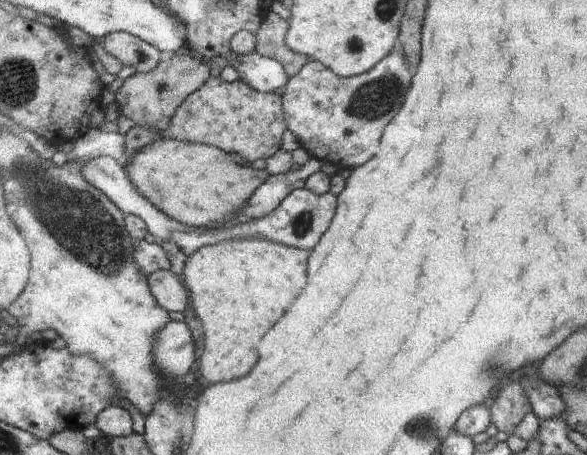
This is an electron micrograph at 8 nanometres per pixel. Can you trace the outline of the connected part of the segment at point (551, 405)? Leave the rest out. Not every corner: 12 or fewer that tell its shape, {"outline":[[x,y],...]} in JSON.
{"outline":[[531,378],[517,381],[538,420],[562,418],[565,402],[554,386]]}

